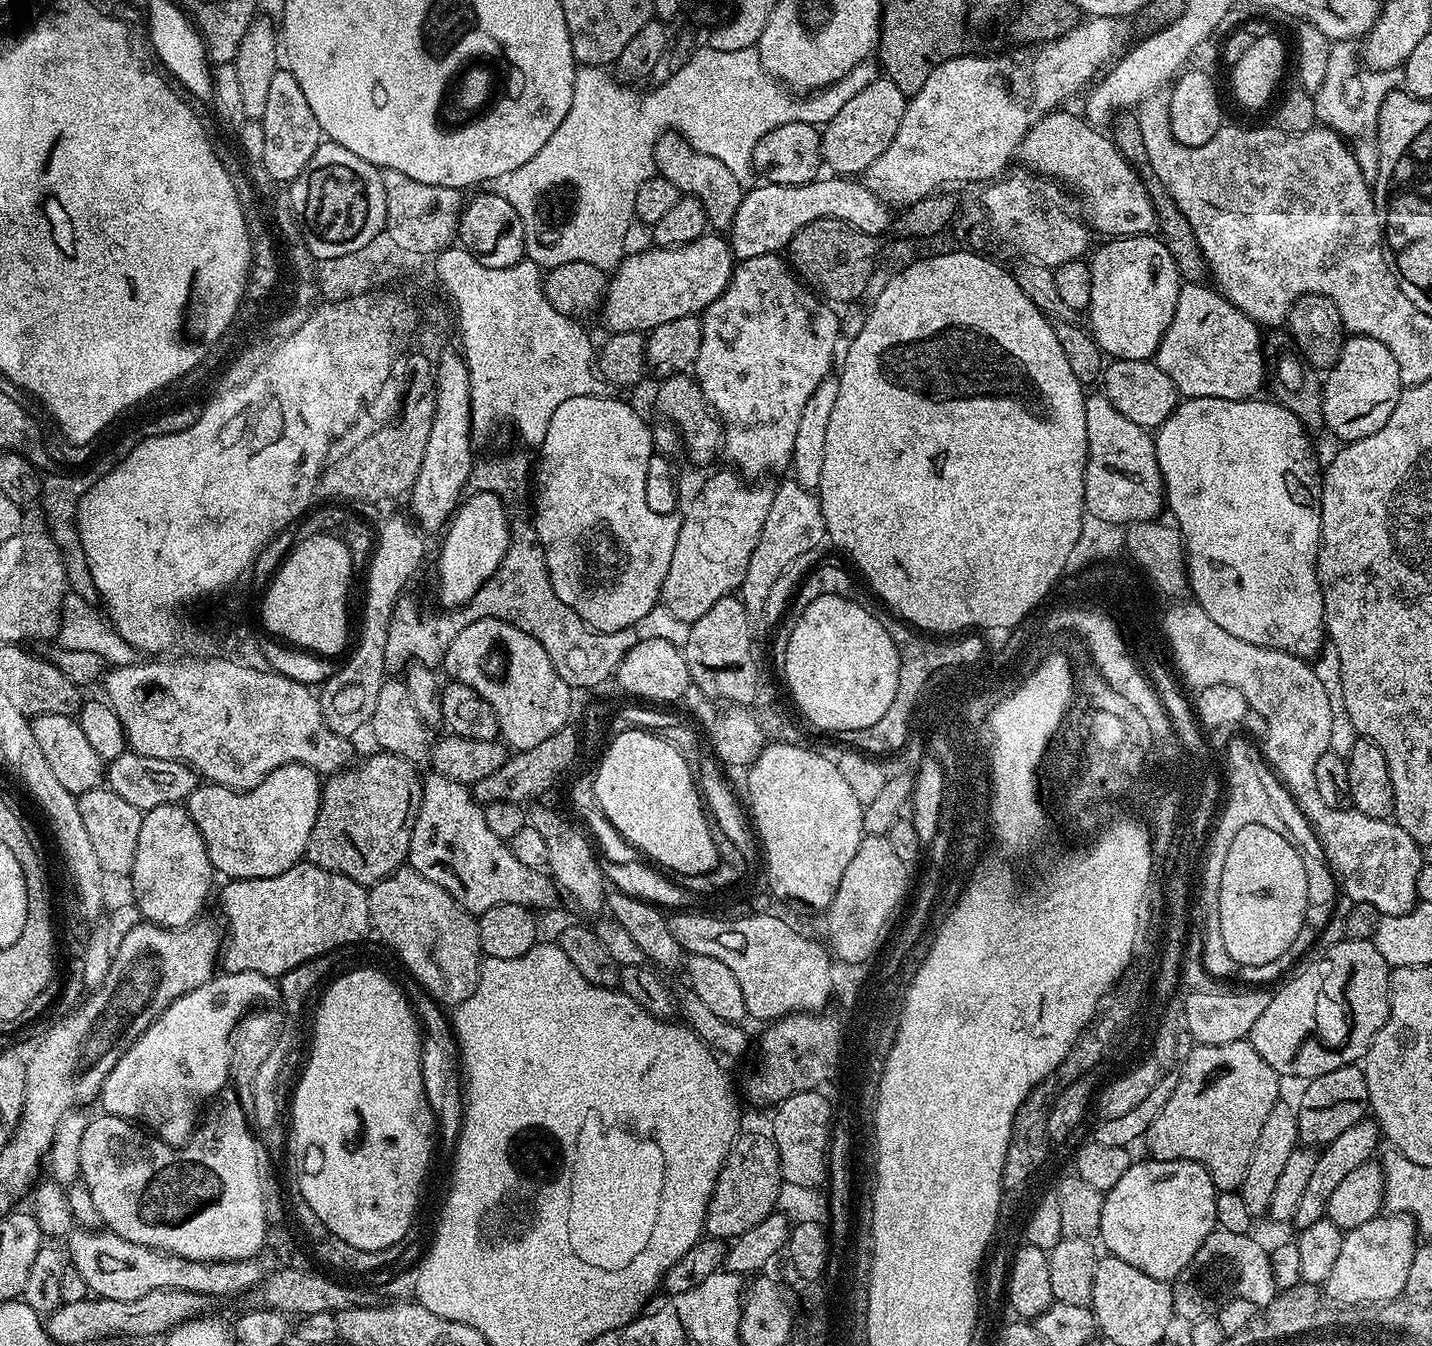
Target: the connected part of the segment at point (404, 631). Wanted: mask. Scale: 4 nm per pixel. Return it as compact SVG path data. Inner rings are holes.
M504 452L501 456L477 459L468 479L468 488L472 492L492 492L510 513L512 537L506 558L502 558L498 570L480 587L478 594L459 608L435 612L432 608L423 608L409 594L399 596L392 611L384 647L384 666L389 673L399 673L413 662L443 665L450 642L454 642L466 626L479 620L504 620L539 642L550 662L554 662L554 670L558 670L562 682L566 682L569 688L596 688L619 673L620 663L641 640L635 628L623 628L617 632L591 628L573 608L558 598L558 594L554 594L535 519L530 518L529 505L527 508L523 504L523 500L530 496L529 453L524 452Z

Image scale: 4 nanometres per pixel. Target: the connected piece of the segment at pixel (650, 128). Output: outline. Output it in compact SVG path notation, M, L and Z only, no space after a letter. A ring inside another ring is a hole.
M707 46L697 47L685 62L681 69L674 74L668 82L658 85L651 89L649 96L644 96L640 100L640 96L632 86L622 86L620 81L608 76L603 67L600 66L580 66L577 67L574 74L574 98L570 102L570 110L566 110L566 118L562 118L558 130L554 130L554 134L550 134L550 138L546 141L546 146L542 146L542 150L538 150L538 154L534 154L534 158L530 158L530 162L525 162L522 166L518 166L518 170L510 170L510 174L500 177L498 181L498 191L502 198L506 198L506 202L510 202L510 206L514 206L514 210L518 210L518 218L522 218L522 230L524 231L524 251L527 259L533 260L534 263L540 265L541 269L557 268L566 262L590 262L590 266L598 266L606 273L611 273L620 264L626 255L624 249L624 239L628 236L628 227L634 224L636 211L634 210L634 194L638 194L638 186L642 186L642 182L646 182L654 175L654 165L652 162L652 147L656 144L659 136L665 135L669 130L679 134L687 144L694 150L698 150L702 154L708 154L710 158L718 158L718 162L723 162L730 169L730 174L734 174L734 178L738 178L738 182L742 186L748 186L753 183L754 169L752 167L752 155L754 154L754 146L758 146L758 142L766 134L770 134L770 130L774 130L778 126L786 126L790 122L806 122L807 124L815 124L823 126L831 122L834 114L838 114L838 110L842 110L842 106L846 106L846 102L850 102L850 98L854 98L854 94L859 94L861 90L866 90L866 86L870 86L870 82L874 82L882 72L882 69L875 59L869 58L858 62L858 66L854 66L854 70L850 70L850 74L846 74L846 78L842 78L838 82L834 82L830 86L820 89L818 92L811 94L797 94L784 87L779 80L776 80L764 69L760 62L760 55L756 53L755 48L747 48L746 50L714 50ZM556 184L569 184L572 187L572 213L568 216L565 224L556 224L553 228L547 228L546 225L540 224L540 203L544 200L547 192L552 192L556 188Z

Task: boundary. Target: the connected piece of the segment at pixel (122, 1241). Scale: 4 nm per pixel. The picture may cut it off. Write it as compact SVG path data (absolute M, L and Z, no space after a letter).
M77 1227L75 1231L68 1236L67 1259L78 1270L78 1274L82 1274L82 1278L86 1278L86 1286L89 1293L101 1300L134 1302L138 1298L142 1298L142 1294L150 1294L150 1290L190 1290L209 1298L215 1298L215 1296L236 1296L239 1292L241 1294L251 1292L262 1279L262 1271L260 1272L255 1259L202 1262L201 1260L182 1258L169 1252L160 1252L157 1248L130 1242L126 1238L122 1238L118 1234L107 1230L89 1230Z

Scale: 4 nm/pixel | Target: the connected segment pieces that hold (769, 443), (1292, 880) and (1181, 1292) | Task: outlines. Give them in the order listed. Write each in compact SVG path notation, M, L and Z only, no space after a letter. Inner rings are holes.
M773 254L759 256L749 260L739 261L733 267L732 280L722 290L722 294L710 307L703 312L700 325L702 326L702 346L698 350L698 358L694 365L694 375L697 384L700 385L704 399L707 400L713 412L720 417L724 425L723 451L733 460L735 467L745 477L764 478L767 472L780 472L789 467L792 462L794 450L794 437L798 435L798 422L802 419L802 410L806 407L806 401L810 394L833 371L832 359L836 356L836 339L840 336L840 320L836 317L837 309L831 303L825 302L815 291L809 290L798 279L795 271L790 267L789 261L783 255Z
M1251 824L1234 834L1230 850L1226 850L1220 898L1214 908L1220 915L1218 925L1222 928L1226 951L1237 966L1260 968L1286 955L1310 913L1301 849L1295 848L1286 837L1284 832L1270 830L1270 826Z
M1217 1227L1209 1236L1205 1236L1202 1246L1194 1254L1194 1258L1188 1261L1188 1265L1185 1268L1181 1268L1180 1272L1171 1281L1172 1285L1172 1311L1177 1317L1180 1316L1185 1322L1191 1322L1193 1320L1198 1320L1202 1316L1215 1316L1217 1312L1220 1311L1222 1305L1226 1302L1230 1302L1234 1298L1246 1298L1246 1302L1254 1302L1257 1309L1263 1309L1268 1303L1276 1296L1278 1289L1275 1284L1274 1274L1271 1272L1271 1258L1269 1256L1269 1249L1267 1247L1263 1248L1258 1241L1255 1240L1255 1235L1249 1234L1243 1236L1242 1234L1230 1234L1230 1230L1222 1230Z

